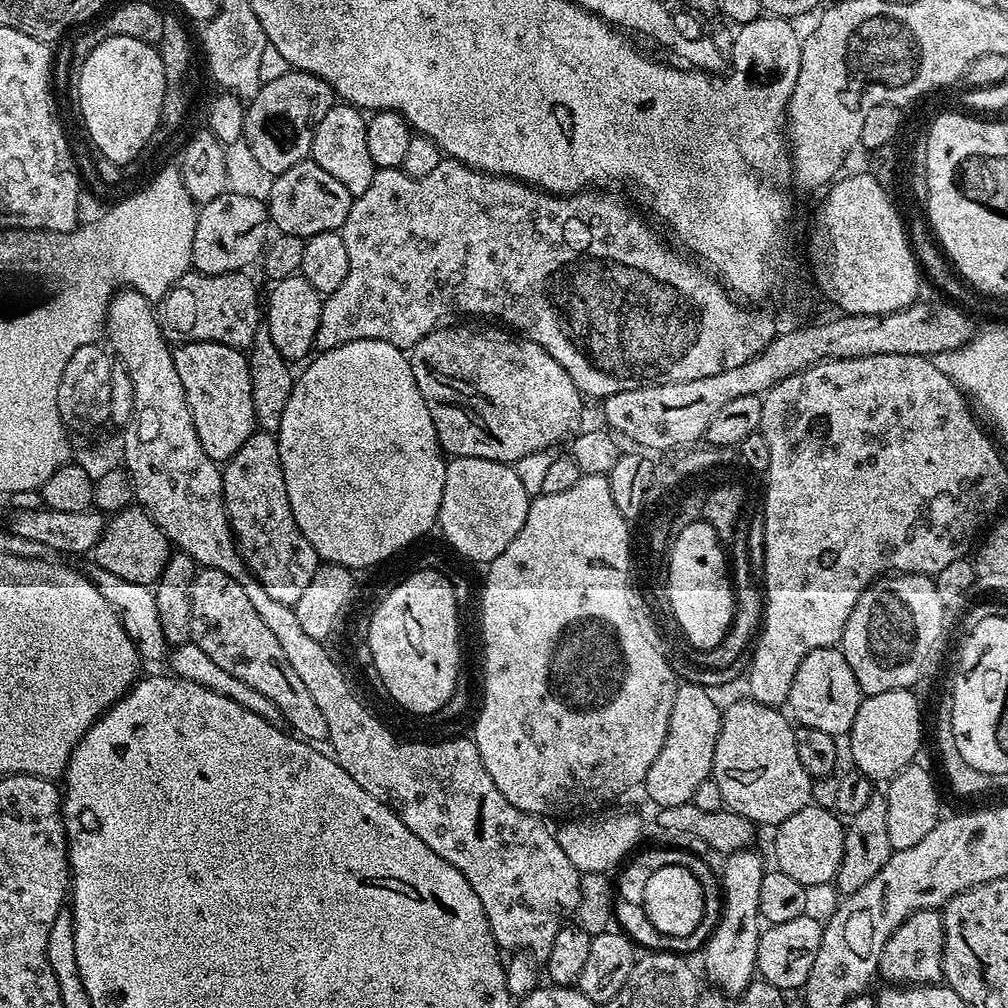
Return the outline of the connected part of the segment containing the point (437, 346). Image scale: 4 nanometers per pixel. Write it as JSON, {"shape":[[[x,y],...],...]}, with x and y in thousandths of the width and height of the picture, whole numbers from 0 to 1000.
{"shape":[[[435,323],[420,333],[407,346],[407,356],[411,379],[415,379],[415,387],[427,407],[437,443],[445,453],[465,452],[508,462],[514,454],[522,454],[522,450],[551,445],[555,437],[563,438],[576,424],[575,408],[580,400],[577,391],[565,371],[538,343],[496,323],[444,324]]]}

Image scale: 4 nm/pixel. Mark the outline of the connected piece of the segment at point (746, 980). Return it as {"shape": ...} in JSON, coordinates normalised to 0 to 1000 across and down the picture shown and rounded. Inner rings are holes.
{"shape":[[[747,843],[725,846],[716,865],[716,904],[707,927],[696,941],[701,975],[709,978],[723,990],[729,990],[751,967],[750,947],[756,914],[752,903],[752,879],[760,864],[758,853]]]}

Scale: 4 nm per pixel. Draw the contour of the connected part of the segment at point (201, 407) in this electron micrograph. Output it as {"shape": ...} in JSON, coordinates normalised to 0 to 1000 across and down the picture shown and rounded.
{"shape":[[[192,339],[178,342],[172,348],[171,354],[173,367],[177,367],[177,375],[181,375],[181,387],[188,403],[192,427],[196,431],[196,438],[200,438],[200,446],[204,446],[209,456],[226,457],[232,450],[236,450],[236,446],[240,446],[244,435],[248,435],[251,429],[255,428],[245,352],[237,345],[220,343],[212,339]]]}

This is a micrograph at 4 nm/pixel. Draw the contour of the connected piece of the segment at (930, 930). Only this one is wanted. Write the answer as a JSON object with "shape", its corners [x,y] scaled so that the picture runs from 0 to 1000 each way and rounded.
{"shape":[[[920,901],[900,909],[883,927],[879,938],[875,938],[872,967],[878,968],[885,978],[907,976],[932,976],[937,967],[937,911],[932,904]]]}

